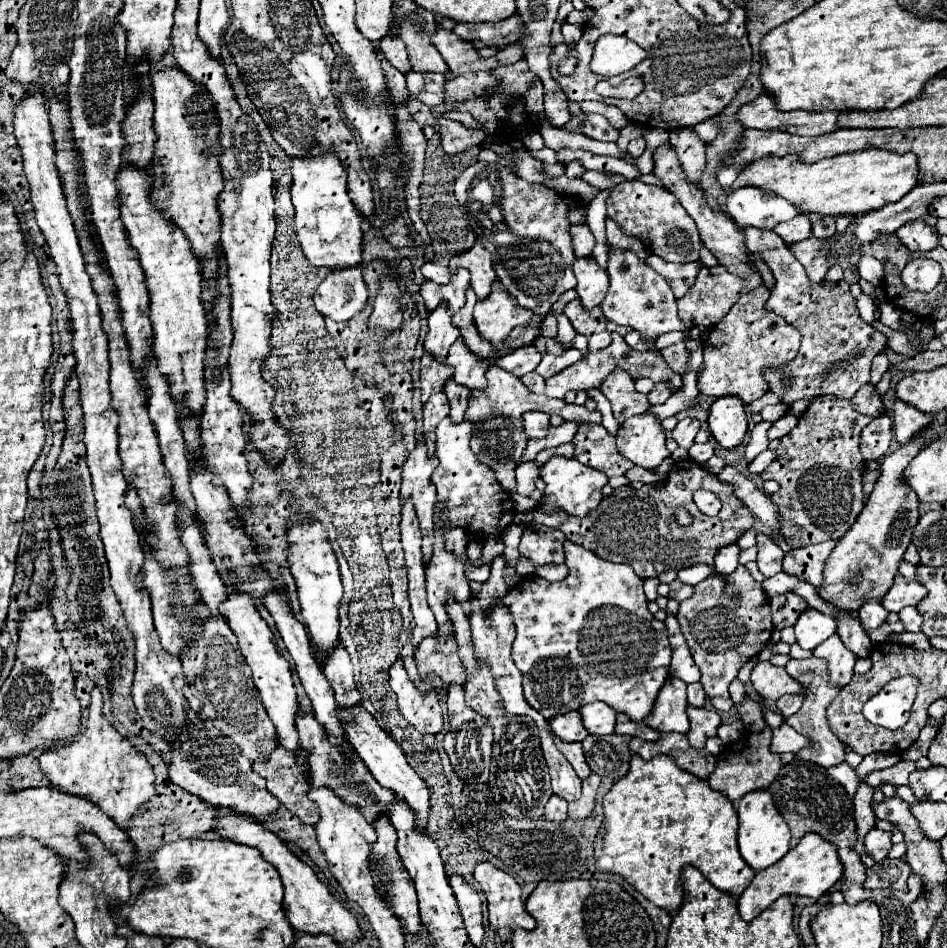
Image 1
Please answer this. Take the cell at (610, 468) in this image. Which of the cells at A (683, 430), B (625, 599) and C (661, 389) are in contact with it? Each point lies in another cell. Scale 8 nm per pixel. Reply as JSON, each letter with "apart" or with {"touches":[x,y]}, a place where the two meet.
{"A":"apart","B":"apart","C":"apart"}

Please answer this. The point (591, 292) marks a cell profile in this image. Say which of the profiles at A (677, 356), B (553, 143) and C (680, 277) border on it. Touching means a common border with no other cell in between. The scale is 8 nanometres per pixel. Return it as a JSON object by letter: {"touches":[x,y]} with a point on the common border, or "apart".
{"A":"apart","B":"apart","C":"apart"}

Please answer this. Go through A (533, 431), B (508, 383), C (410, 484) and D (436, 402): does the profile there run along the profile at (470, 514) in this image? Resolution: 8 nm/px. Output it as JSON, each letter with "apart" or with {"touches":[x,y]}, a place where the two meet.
{"A":"apart","B":{"touches":[483,462]},"C":{"touches":[434,483]},"D":{"touches":[435,433]}}

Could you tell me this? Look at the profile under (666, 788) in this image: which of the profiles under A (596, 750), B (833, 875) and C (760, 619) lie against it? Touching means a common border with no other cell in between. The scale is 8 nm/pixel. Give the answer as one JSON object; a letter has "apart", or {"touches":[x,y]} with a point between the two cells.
{"A":{"touches":[628,769]},"B":{"touches":[748,884]},"C":"apart"}

